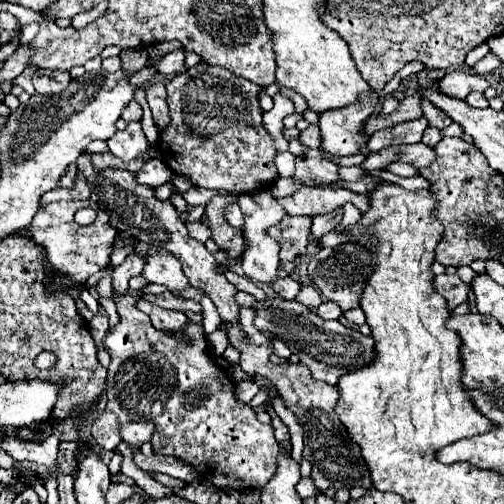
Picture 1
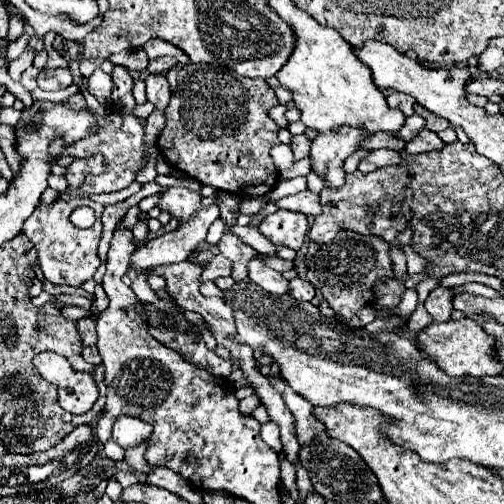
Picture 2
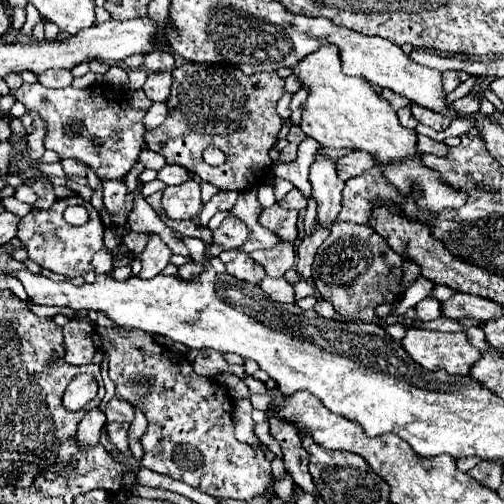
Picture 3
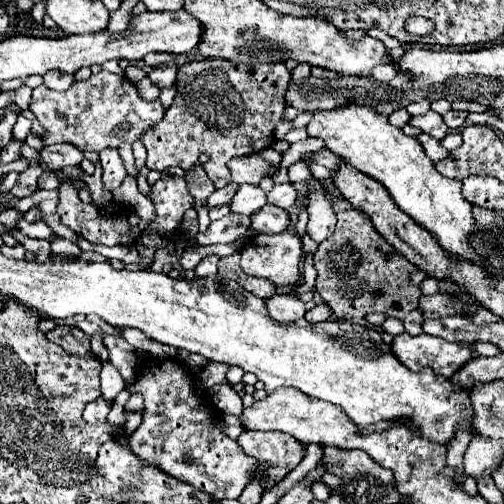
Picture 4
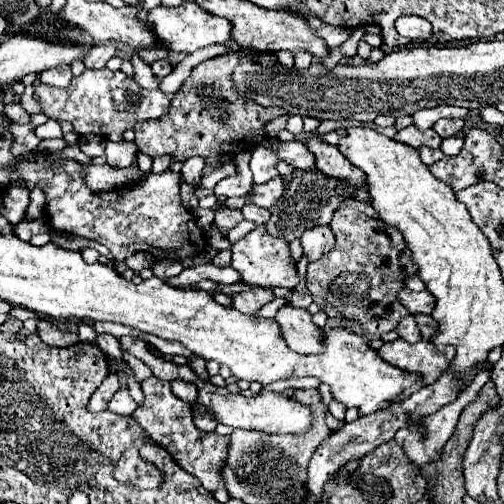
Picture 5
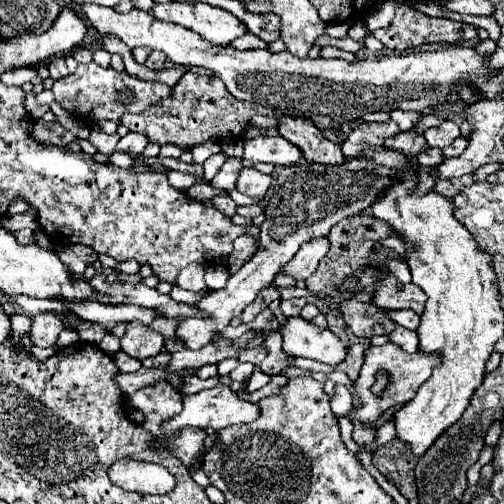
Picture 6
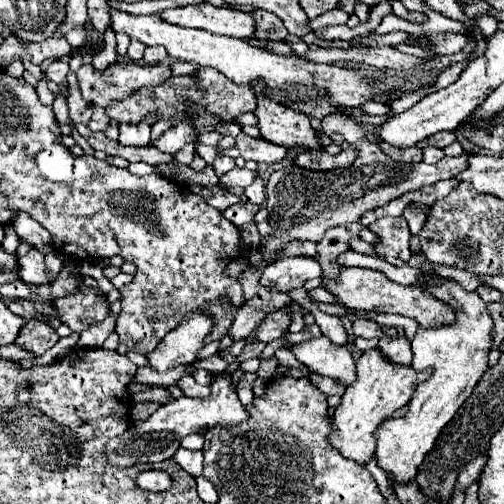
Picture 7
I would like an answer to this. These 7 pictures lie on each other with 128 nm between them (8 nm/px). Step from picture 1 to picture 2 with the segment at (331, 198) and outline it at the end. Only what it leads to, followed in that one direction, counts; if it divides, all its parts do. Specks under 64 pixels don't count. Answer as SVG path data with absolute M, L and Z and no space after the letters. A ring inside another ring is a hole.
M304 190L304 192L294 194L294 196L288 196L288 198L280 198L278 200L278 206L284 208L284 210L302 212L306 216L320 214L320 198L314 192L310 192L310 190ZM267 196L243 198L240 201L240 214L252 215L270 202Z

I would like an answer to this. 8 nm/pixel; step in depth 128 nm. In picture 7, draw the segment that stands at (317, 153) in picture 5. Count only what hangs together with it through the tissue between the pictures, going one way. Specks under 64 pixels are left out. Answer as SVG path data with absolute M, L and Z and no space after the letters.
M256 80L256 84L252 84L252 90L256 96L254 114L258 118L260 138L264 138L266 142L272 142L272 144L286 146L286 148L320 146L312 126L308 122L308 116L304 116L302 112L294 112L292 108L288 108L280 102L274 102L266 94L264 80Z

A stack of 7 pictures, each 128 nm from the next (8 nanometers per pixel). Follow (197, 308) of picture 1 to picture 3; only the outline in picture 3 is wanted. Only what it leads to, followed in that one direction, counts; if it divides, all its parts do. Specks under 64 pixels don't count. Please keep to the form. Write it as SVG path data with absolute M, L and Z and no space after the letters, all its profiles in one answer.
M148 234L146 248L140 252L142 260L142 274L152 272L152 270L164 270L170 264L170 248L162 242L158 234Z

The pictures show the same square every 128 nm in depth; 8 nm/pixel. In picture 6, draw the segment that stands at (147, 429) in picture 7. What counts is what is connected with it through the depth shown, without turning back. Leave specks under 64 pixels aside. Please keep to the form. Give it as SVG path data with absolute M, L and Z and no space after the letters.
M218 384L216 388L202 390L202 392L198 392L198 394L186 396L186 398L184 398L184 408L182 408L182 412L176 414L176 416L170 418L170 420L164 420L164 422L160 424L164 436L162 436L162 438L154 438L150 448L154 448L154 450L166 448L166 442L172 438L172 434L178 432L178 430L182 430L182 428L186 428L186 426L200 428L200 430L206 430L206 428L220 430L220 428L226 428L226 426L232 426L232 424L248 424L248 422L254 422L258 414L260 414L258 404L246 402L246 400L242 400L238 394L234 394L228 386Z

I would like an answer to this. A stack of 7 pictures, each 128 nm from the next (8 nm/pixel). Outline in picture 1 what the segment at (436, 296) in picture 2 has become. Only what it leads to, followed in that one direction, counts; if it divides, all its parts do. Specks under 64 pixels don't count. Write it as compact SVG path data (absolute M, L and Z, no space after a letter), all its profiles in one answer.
M448 274L436 276L434 286L436 286L436 292L440 296L444 296L448 310L454 310L458 304L466 302L466 298L468 298L468 286L456 274L454 276L448 276Z

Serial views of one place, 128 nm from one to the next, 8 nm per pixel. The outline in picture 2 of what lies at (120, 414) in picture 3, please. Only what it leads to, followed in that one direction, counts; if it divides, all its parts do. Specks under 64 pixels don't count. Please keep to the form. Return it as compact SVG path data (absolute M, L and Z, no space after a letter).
M118 416L112 428L112 438L122 448L130 448L130 446L136 446L140 440L144 440L146 436L150 436L150 432L153 432L153 427L150 424L144 424L144 420L132 418L132 416Z

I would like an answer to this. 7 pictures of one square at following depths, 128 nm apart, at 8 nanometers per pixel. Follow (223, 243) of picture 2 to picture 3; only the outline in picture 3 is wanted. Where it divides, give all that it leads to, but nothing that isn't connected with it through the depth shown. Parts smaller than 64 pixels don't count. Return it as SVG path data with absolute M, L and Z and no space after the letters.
M224 250L224 252L220 252L218 258L224 262L226 272L232 274L234 278L238 278L238 280L244 280L244 282L250 282L250 284L260 284L260 280L266 276L266 272L262 270L262 266L258 266L244 252Z

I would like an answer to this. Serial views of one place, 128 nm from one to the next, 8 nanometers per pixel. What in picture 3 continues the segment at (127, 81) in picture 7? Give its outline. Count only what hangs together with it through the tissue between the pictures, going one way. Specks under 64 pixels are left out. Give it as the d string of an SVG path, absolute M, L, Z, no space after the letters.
M22 84L16 92L16 100L30 112L36 112L46 123L44 146L55 151L61 160L71 158L86 162L100 178L124 178L136 164L144 146L144 116L146 110L136 110L128 102L122 102L122 92L90 86L90 88L58 88L48 90L42 84Z

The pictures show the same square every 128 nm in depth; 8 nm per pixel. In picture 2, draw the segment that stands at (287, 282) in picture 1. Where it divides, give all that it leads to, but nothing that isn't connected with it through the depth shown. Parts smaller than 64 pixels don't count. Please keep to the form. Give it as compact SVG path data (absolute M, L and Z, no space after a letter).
M292 278L290 280L290 292L288 292L292 298L296 298L298 302L300 300L312 300L314 298L314 294L316 294L316 290L314 290L314 286L308 282L308 280L302 280L302 278Z

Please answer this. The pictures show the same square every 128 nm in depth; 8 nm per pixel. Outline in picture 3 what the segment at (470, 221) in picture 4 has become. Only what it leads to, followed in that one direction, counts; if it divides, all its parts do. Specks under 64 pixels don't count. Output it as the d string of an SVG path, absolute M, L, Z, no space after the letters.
M336 46L316 50L296 64L292 72L300 78L302 86L310 90L308 100L304 102L300 128L320 146L368 152L376 166L384 168L386 182L392 184L404 198L410 198L412 192L418 190L420 196L416 198L416 206L430 214L438 214L444 208L454 210L466 204L468 192L448 186L436 170L424 166L416 148L416 132L400 126L396 110L390 106L390 102L380 98L366 80L346 76L342 72Z

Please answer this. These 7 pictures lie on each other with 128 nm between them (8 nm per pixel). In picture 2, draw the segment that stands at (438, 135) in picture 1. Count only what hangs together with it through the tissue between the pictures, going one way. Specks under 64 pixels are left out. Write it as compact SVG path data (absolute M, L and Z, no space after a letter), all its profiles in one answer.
M422 128L418 132L418 136L406 144L406 152L408 154L420 154L420 152L442 150L442 148L444 148L444 142L434 132L430 132L428 128Z

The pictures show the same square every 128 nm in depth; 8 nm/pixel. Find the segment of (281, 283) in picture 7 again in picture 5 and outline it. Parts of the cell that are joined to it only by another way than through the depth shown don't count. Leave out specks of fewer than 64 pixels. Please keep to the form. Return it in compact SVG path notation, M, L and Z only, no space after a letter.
M320 226L320 228L310 228L308 232L304 232L300 242L302 242L302 250L304 250L306 260L308 262L316 262L326 252L332 250L336 240L334 240L332 230L328 226Z

